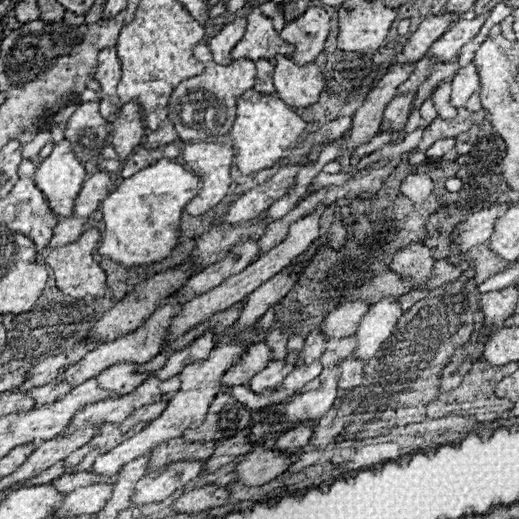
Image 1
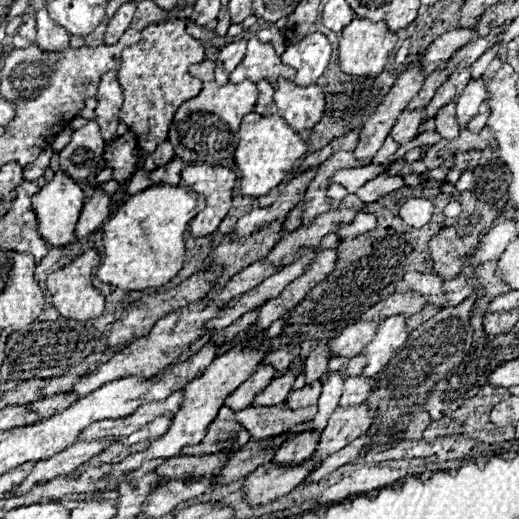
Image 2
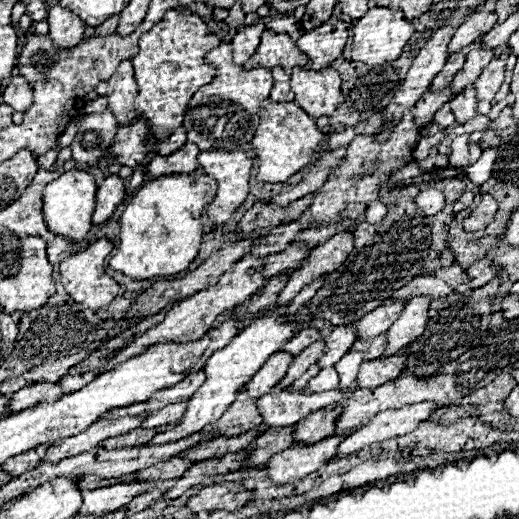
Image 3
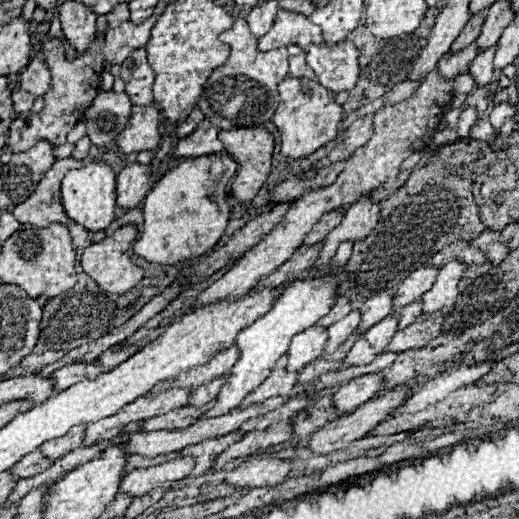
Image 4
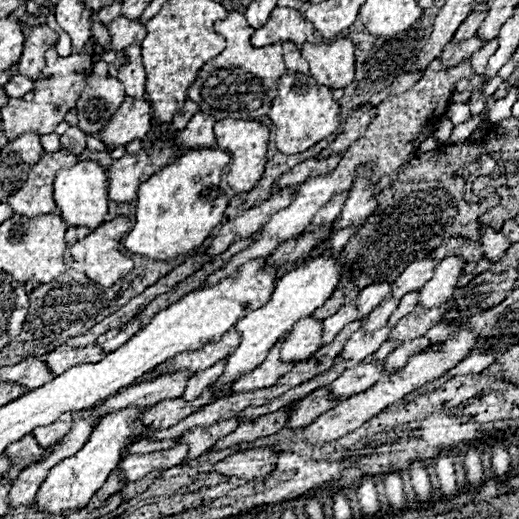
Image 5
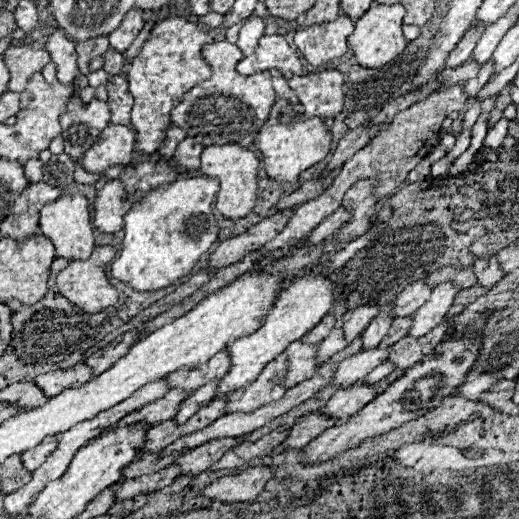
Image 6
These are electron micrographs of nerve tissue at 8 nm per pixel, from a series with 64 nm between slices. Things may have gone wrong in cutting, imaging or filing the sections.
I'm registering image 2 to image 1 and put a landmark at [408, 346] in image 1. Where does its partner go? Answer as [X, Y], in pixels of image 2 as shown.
[405, 371]

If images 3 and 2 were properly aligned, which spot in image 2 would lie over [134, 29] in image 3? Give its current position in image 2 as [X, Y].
[118, 44]

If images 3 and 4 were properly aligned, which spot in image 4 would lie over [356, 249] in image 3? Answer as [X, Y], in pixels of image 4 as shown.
[379, 222]

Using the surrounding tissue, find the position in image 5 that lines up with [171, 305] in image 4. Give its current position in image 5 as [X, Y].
[160, 297]

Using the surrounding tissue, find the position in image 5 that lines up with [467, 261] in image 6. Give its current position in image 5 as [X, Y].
[481, 230]

